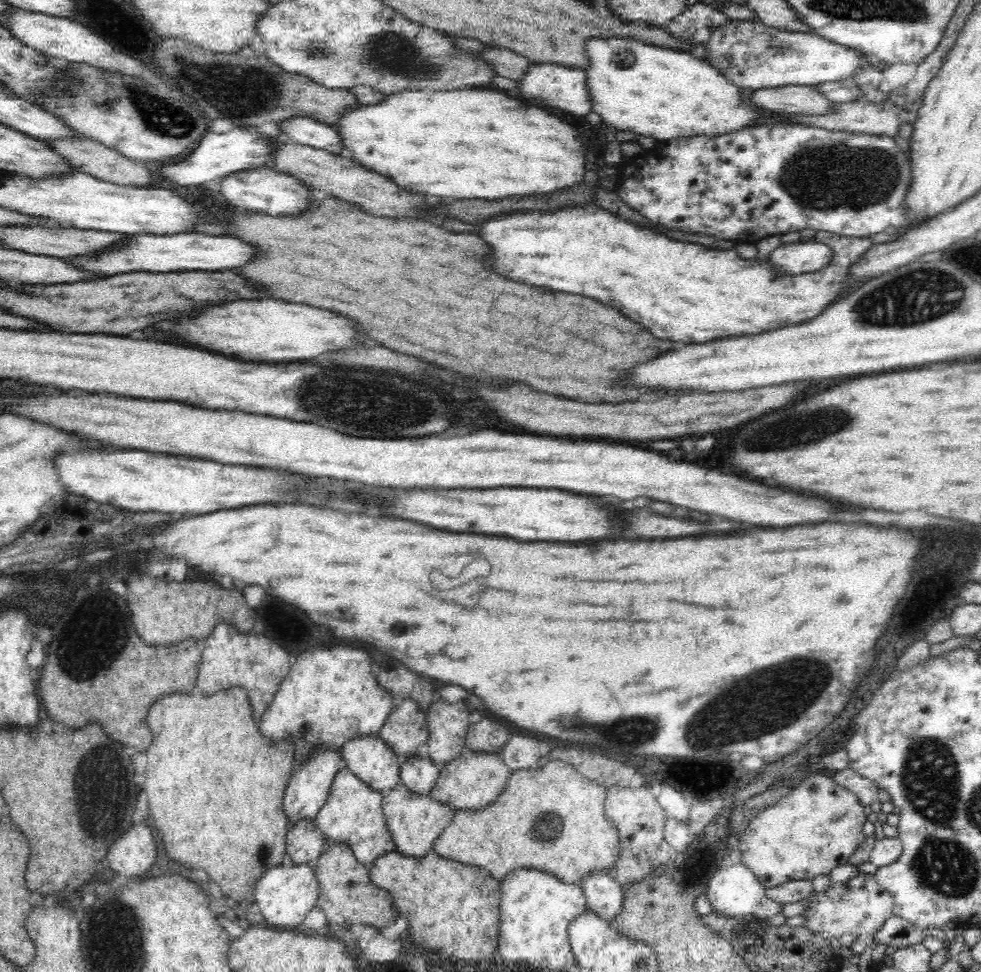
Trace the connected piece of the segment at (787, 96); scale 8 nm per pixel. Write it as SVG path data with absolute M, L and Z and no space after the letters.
M787 86L752 91L749 99L768 113L826 114L830 101L812 86Z

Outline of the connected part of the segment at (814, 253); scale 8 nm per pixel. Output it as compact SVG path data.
M803 240L798 243L779 245L775 248L766 260L772 262L772 267L778 273L788 273L792 276L798 276L799 273L816 272L830 262L832 250L828 245L812 240Z

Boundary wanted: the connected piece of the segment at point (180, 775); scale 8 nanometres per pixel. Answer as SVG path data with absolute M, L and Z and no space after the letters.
M234 686L229 689L223 689L213 694L174 694L174 696L162 696L154 706L149 708L146 724L154 742L148 748L148 772L146 772L146 782L144 782L144 792L148 798L148 806L152 812L152 820L154 820L153 830L162 834L164 840L164 850L168 854L170 860L182 864L182 866L190 866L190 868L200 868L204 870L210 880L214 880L222 894L226 894L226 898L233 898L237 904L238 910L246 908L255 901L255 886L262 878L262 873L266 869L274 868L275 865L287 863L285 854L287 832L290 829L290 823L283 809L283 796L285 790L295 769L296 760L294 760L293 741L290 736L286 736L286 740L278 740L278 742L266 739L258 730L258 723L253 719L253 712L250 709L250 703L246 696L246 691L242 687Z

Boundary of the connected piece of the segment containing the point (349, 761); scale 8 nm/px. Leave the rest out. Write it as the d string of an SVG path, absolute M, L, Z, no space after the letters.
M363 736L347 741L340 753L347 769L382 795L401 782L400 758L380 736Z

